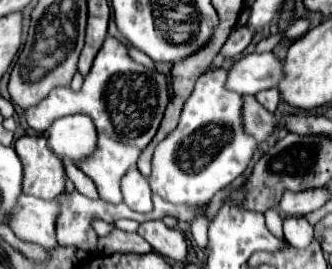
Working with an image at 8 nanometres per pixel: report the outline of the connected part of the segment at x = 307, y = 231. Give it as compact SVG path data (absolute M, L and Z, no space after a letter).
M303 217L285 219L285 241L293 247L305 247L313 239L313 227Z

